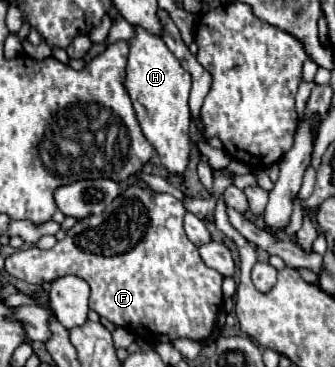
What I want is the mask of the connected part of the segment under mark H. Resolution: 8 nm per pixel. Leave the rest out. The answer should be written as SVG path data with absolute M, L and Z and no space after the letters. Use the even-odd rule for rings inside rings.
M137 27L135 39L129 41L129 63L127 63L125 87L133 101L143 135L157 151L163 167L173 175L185 173L191 151L195 147L195 141L189 135L191 115L187 105L189 91L191 91L191 75L181 67L181 63L167 49L161 37L155 37L145 29Z

